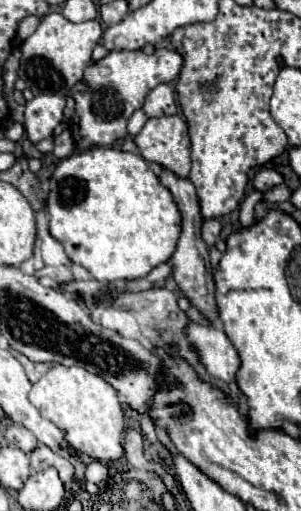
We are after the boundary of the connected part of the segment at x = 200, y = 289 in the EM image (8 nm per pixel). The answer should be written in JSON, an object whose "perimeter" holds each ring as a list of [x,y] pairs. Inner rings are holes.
{"perimeter":[[[164,170],[160,176],[162,186],[166,186],[172,196],[174,202],[182,214],[182,234],[178,238],[178,246],[176,252],[172,254],[172,276],[176,280],[176,284],[180,286],[180,290],[184,292],[184,296],[190,300],[192,306],[196,306],[200,310],[200,314],[208,320],[208,322],[216,322],[218,320],[218,310],[216,310],[216,300],[214,300],[214,280],[212,280],[212,266],[208,260],[204,260],[198,252],[198,248],[208,248],[200,236],[200,224],[202,224],[202,214],[200,214],[200,204],[198,204],[198,196],[194,190],[194,184],[190,180],[180,180],[178,176],[172,176],[172,172]]]}

